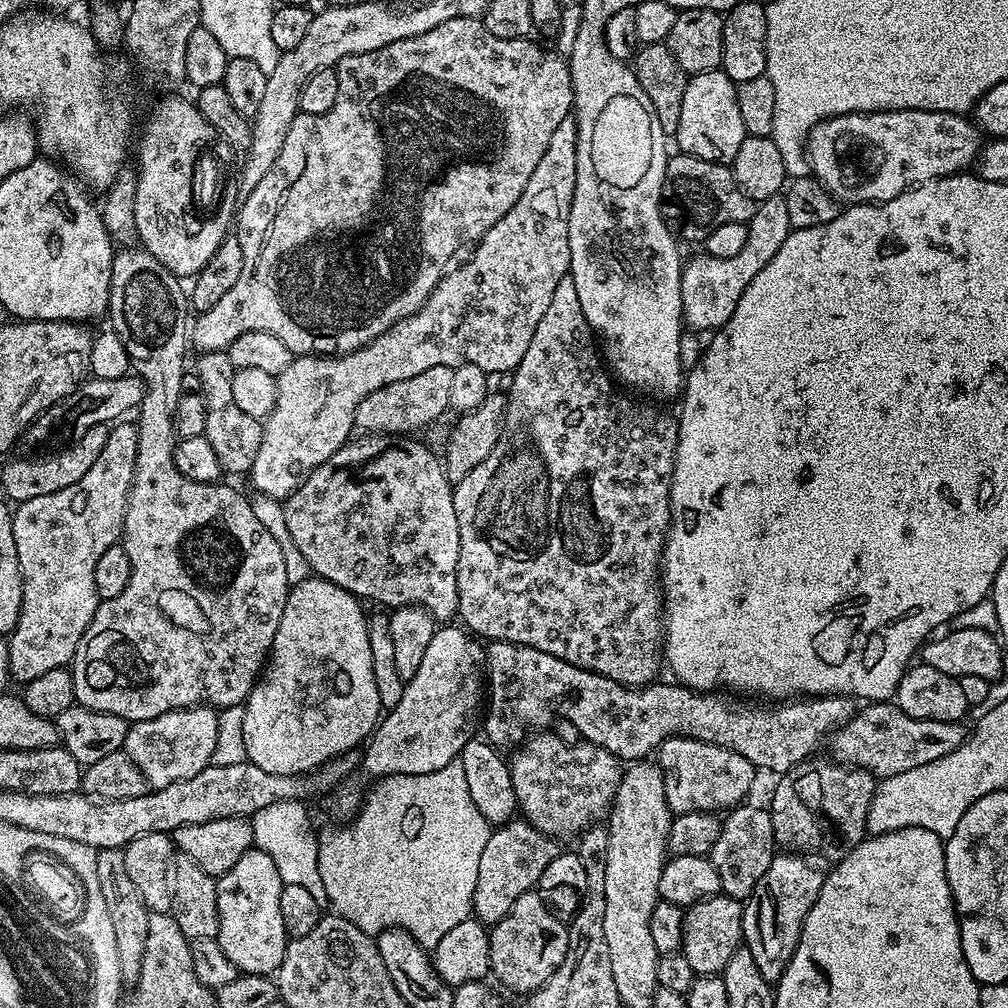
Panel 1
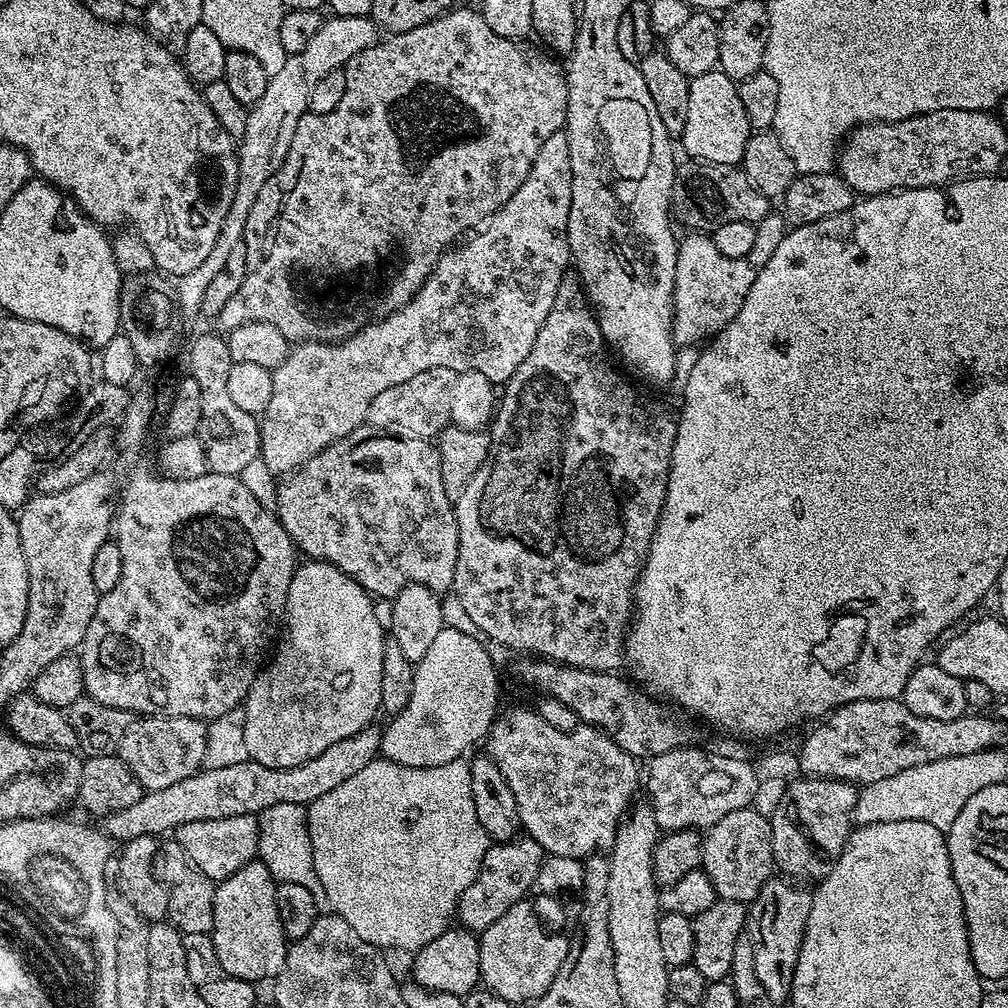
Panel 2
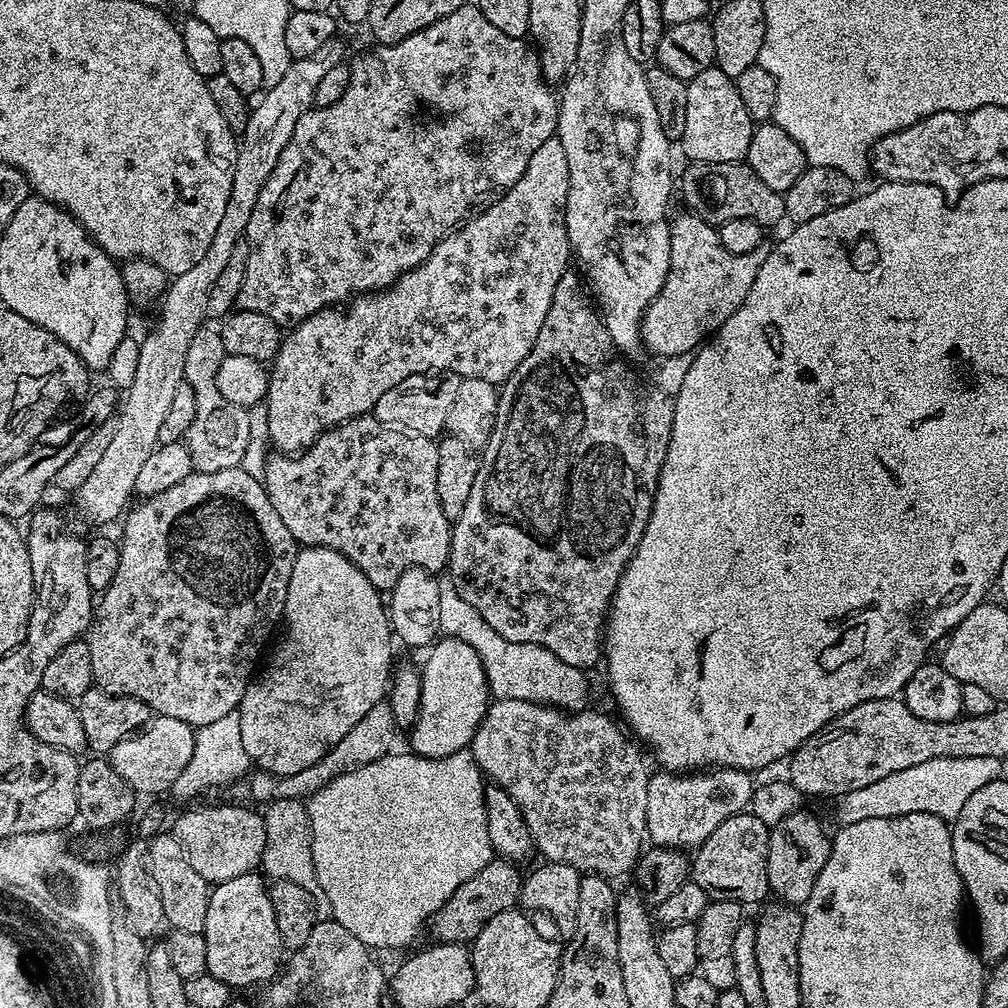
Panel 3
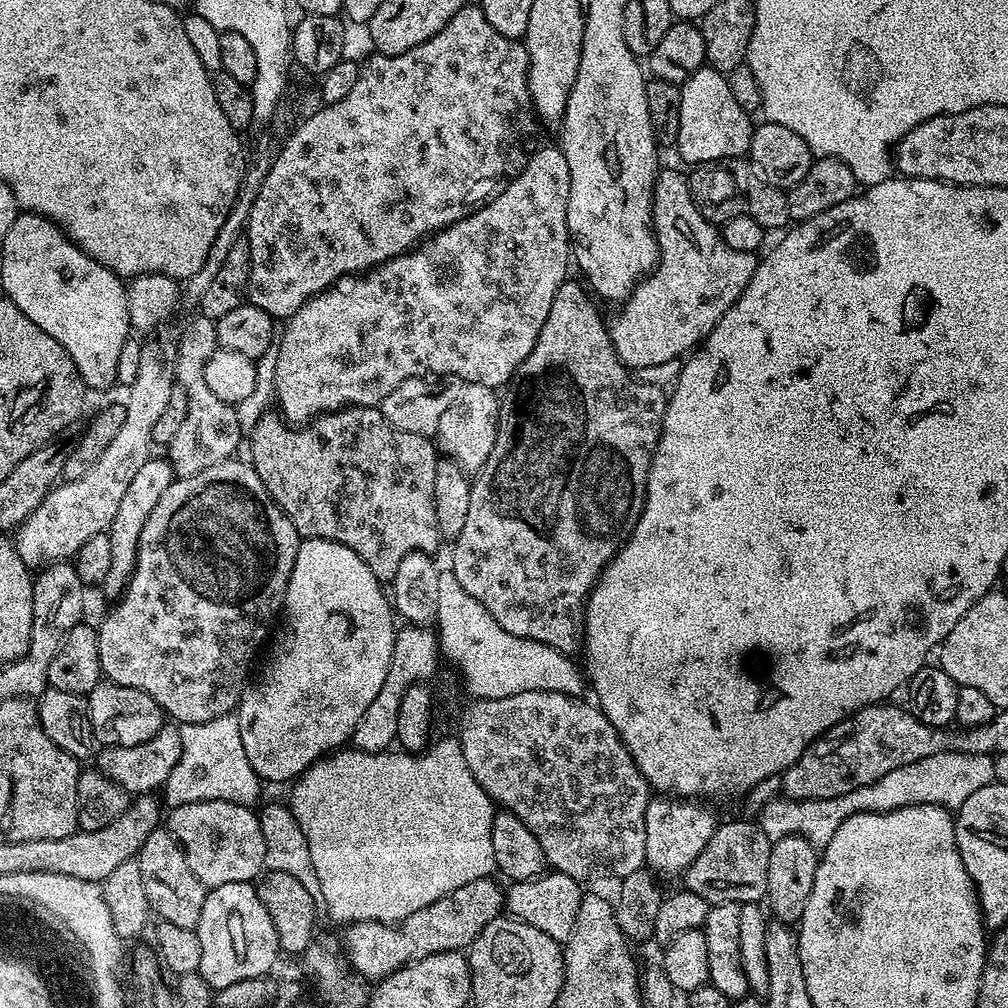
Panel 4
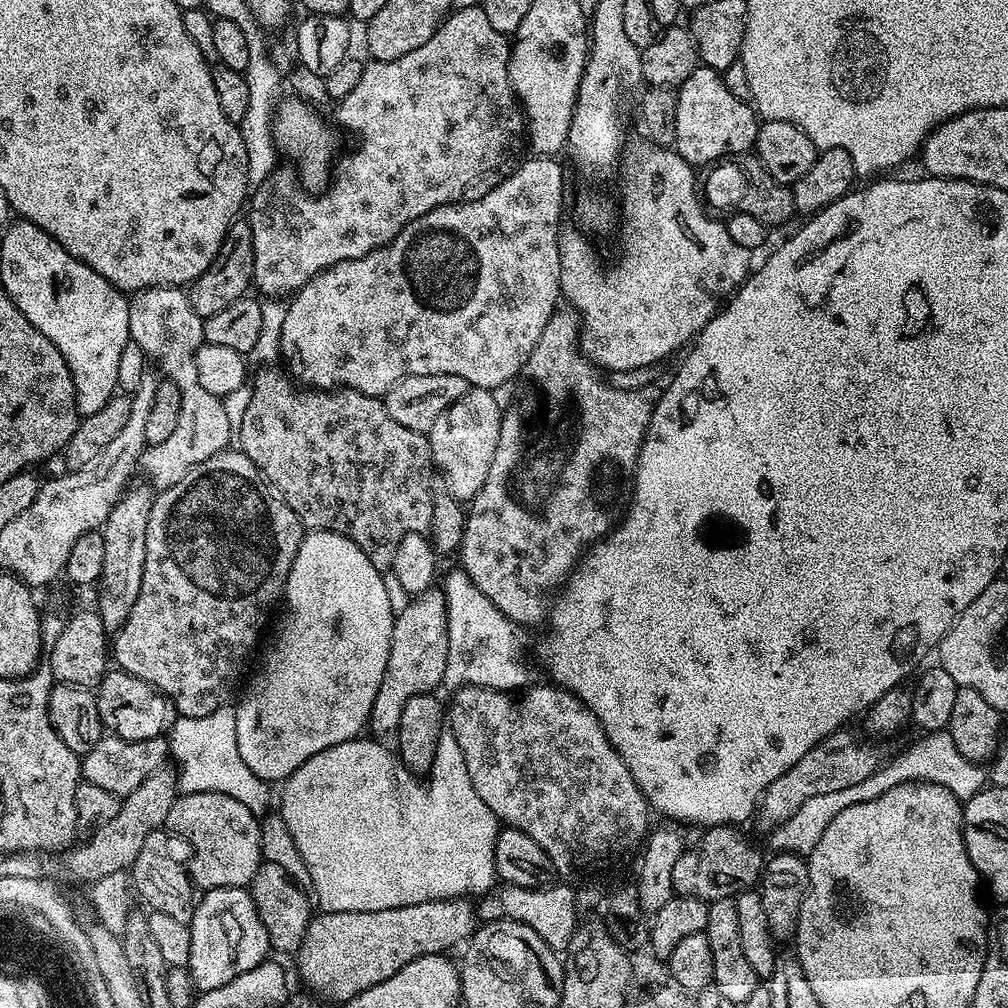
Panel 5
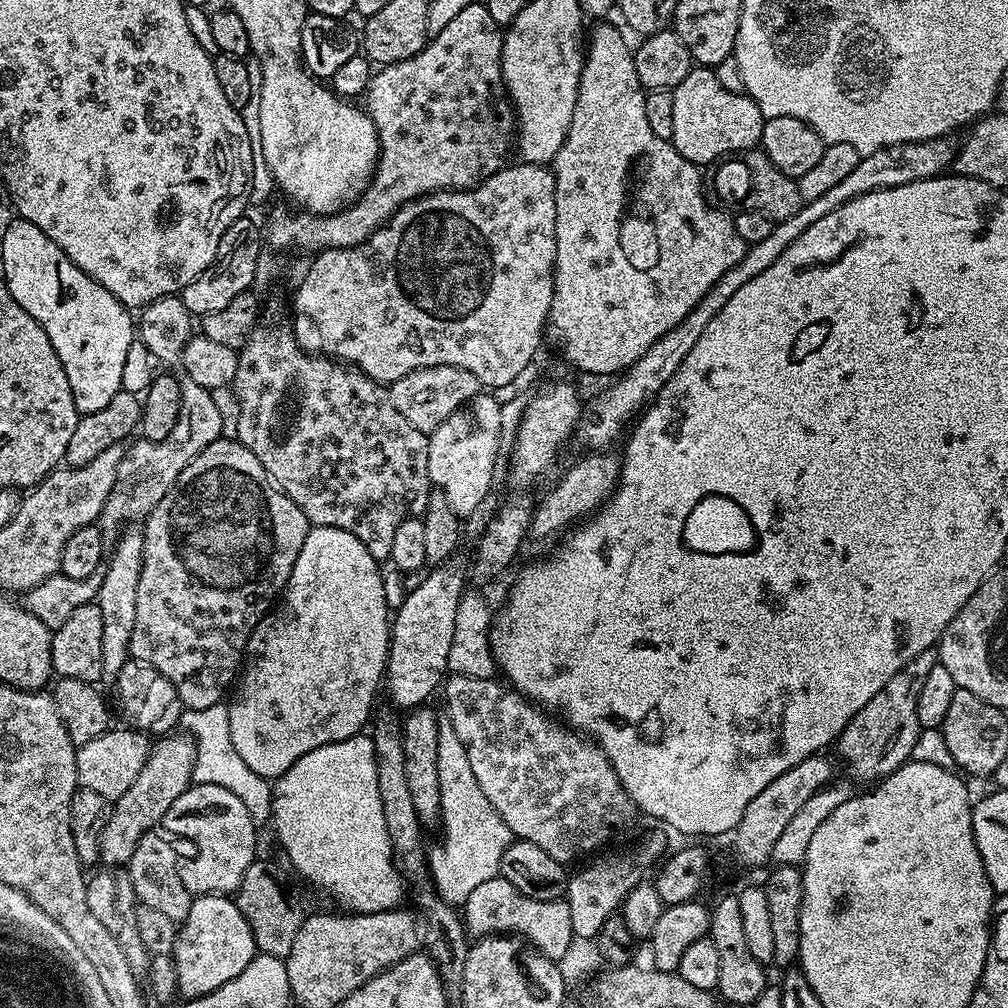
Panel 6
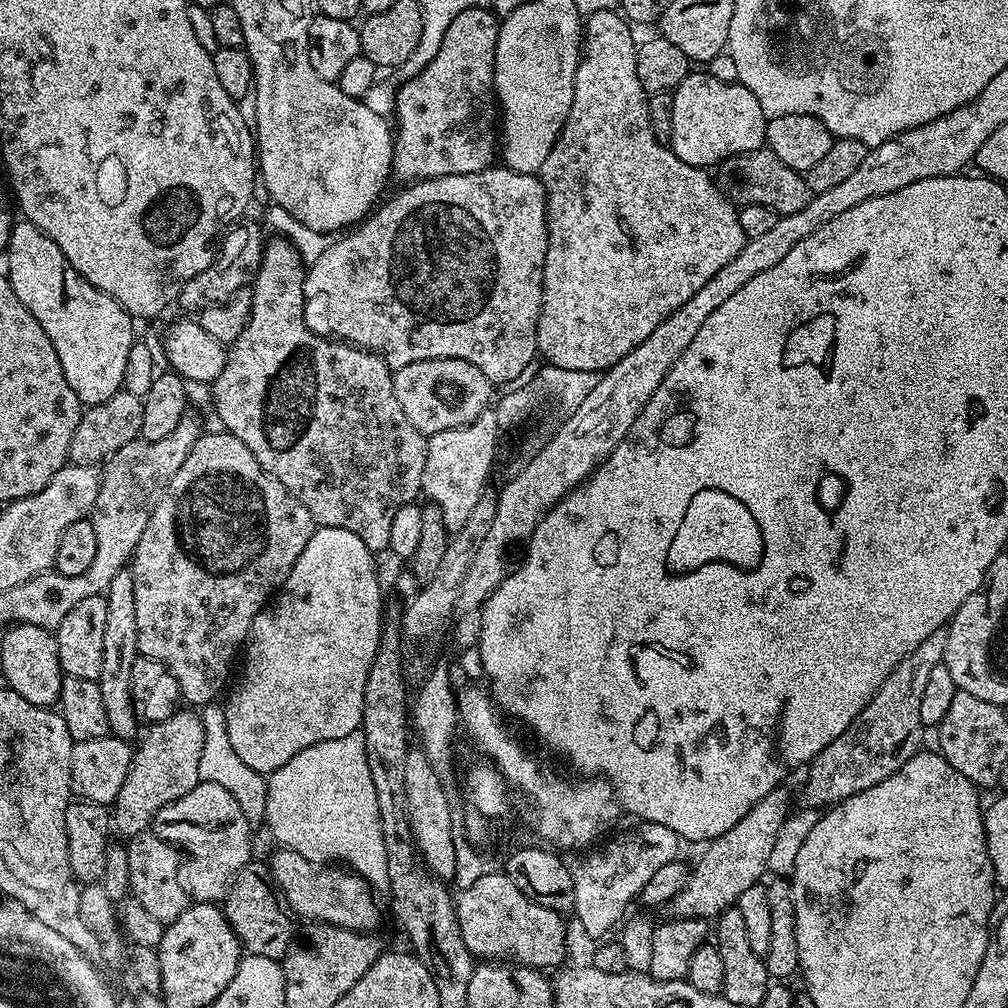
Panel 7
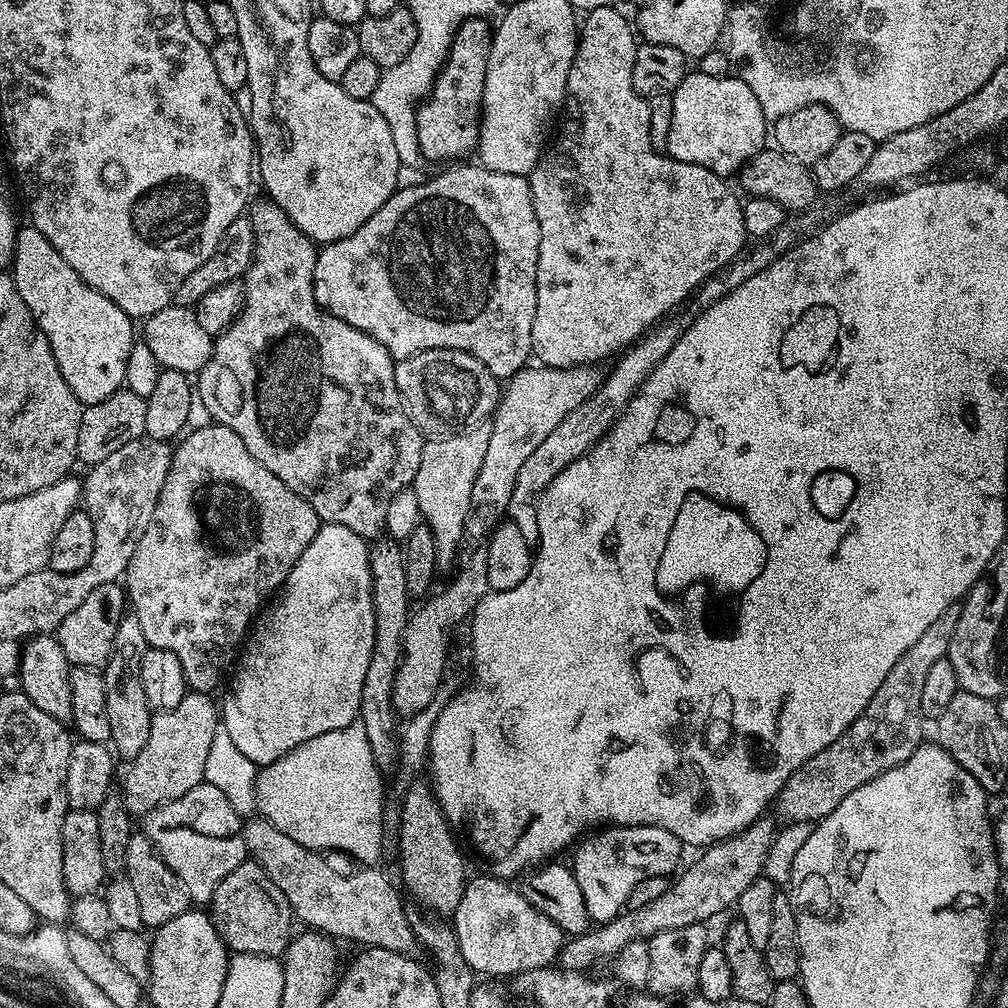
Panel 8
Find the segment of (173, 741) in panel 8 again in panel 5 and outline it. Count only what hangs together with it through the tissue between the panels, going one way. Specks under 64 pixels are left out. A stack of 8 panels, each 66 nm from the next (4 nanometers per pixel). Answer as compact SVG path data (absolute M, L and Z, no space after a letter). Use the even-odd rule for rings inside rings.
M161 770L155 772L134 794L123 797L118 814L106 822L106 826L95 829L85 844L77 843L67 853L64 868L84 886L91 886L98 878L107 878L109 874L128 872L132 863L138 858L138 850L142 850L142 842L146 842L151 832L159 832L168 823L170 806L174 806L178 795L178 776L175 771Z

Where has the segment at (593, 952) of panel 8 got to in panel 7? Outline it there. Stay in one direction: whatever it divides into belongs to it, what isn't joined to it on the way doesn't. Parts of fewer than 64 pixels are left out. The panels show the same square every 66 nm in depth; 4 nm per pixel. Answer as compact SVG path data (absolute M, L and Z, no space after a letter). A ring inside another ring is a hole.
M781 786L770 790L762 802L758 802L742 818L726 830L718 839L711 841L700 856L700 861L689 871L686 886L680 891L670 905L671 915L676 918L715 918L727 908L739 901L740 895L750 886L761 883L768 872L770 853L782 822L793 811L792 796L787 787Z

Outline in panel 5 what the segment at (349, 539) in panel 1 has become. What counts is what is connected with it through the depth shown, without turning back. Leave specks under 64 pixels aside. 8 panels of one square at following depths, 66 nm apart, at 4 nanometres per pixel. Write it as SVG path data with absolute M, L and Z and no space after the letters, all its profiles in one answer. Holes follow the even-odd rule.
M264 368L257 374L256 381L252 384L252 401L245 406L244 417L241 420L239 417L238 420L239 451L247 454L250 462L254 462L254 466L264 475L265 480L275 489L280 499L288 503L290 510L294 510L294 514L298 514L300 523L304 525L305 529L334 530L354 541L362 550L362 554L366 554L366 558L370 558L370 562L374 562L376 568L391 569L394 554L398 550L398 544L402 542L402 538L406 538L406 534L414 534L415 532L427 533L432 526L434 465L427 435L414 430L406 430L406 426L394 422L394 418L390 418L381 397L363 396L361 392L353 388L300 390L304 392L296 392L297 385L287 375L285 376L276 368Z

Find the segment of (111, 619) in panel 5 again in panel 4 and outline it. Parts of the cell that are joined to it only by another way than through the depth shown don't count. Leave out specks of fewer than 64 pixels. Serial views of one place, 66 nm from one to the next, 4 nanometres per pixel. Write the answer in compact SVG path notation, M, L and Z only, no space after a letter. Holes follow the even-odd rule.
M150 458L146 462L142 462L141 468L135 472L134 478L130 481L130 487L122 498L122 503L118 505L118 514L114 514L114 522L110 522L107 530L110 538L111 561L110 570L107 571L102 585L102 591L113 598L123 596L124 588L128 585L128 580L136 568L142 526L146 526L146 518L150 518L150 510L154 510L158 498L162 498L162 494L166 494L166 490L172 485L174 479L171 460L167 458L156 459Z

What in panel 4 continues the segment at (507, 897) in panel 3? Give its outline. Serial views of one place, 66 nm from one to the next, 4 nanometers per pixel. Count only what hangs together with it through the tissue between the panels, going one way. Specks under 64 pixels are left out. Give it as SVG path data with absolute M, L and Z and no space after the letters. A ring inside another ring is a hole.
M485 878L466 882L466 886L458 886L458 890L450 890L438 902L430 902L430 906L422 906L422 910L414 910L414 914L407 916L398 924L383 924L382 922L358 922L349 924L343 929L344 944L342 940L342 952L346 957L346 963L357 976L368 982L379 982L385 980L390 974L394 974L407 964L418 962L430 954L442 954L443 952L458 952L467 949L476 941L478 934L501 915L506 904L506 892L503 887L495 884L495 879Z

